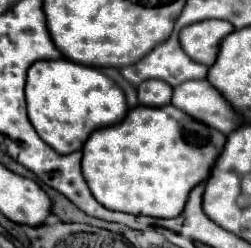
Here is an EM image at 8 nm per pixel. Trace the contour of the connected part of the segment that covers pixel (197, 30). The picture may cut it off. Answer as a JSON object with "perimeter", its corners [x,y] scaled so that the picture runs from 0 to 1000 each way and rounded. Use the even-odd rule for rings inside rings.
{"perimeter":[[[805,81],[717,121],[717,185],[773,250],[845,266],[884,153],[908,145],[924,121],[932,105],[916,89]]]}

